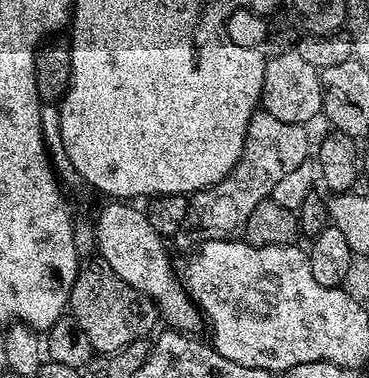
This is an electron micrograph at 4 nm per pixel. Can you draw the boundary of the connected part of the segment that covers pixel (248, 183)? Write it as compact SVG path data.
M256 111L251 116L251 126L247 128L247 138L233 172L221 179L221 183L202 189L190 198L185 228L178 238L180 247L190 250L196 243L238 238L253 207L268 200L277 182L308 160L307 151L309 144L304 126L281 123L281 119L273 119L266 111Z

